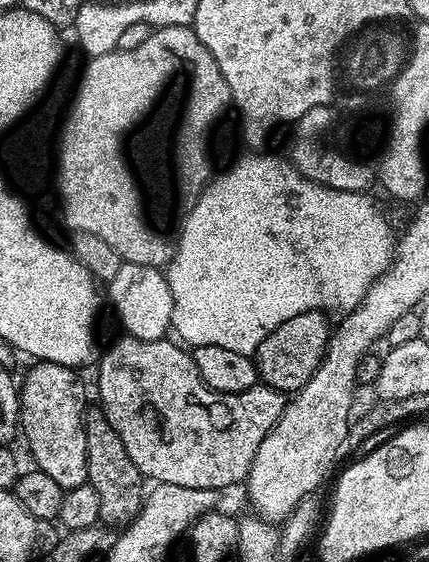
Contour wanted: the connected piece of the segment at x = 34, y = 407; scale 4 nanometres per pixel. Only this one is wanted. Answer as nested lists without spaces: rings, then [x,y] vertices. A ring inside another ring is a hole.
[[[51,362],[33,363],[34,367],[26,374],[26,379],[20,382],[20,434],[26,437],[26,446],[34,457],[33,465],[43,470],[65,492],[77,486],[87,485],[88,456],[84,448],[84,428],[82,416],[86,412],[86,386],[78,379],[79,371],[69,366],[52,364]]]

